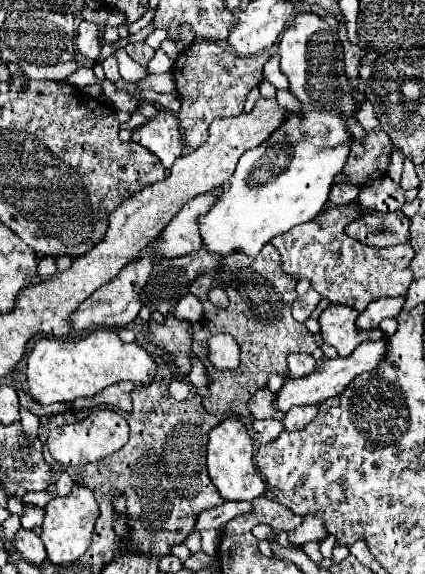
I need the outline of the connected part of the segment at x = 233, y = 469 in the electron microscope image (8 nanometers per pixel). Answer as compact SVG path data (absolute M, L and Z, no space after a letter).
M226 418L214 430L210 430L208 474L224 500L252 502L254 498L264 494L266 480L256 472L256 466L254 466L254 442L252 442L246 426L240 420Z

